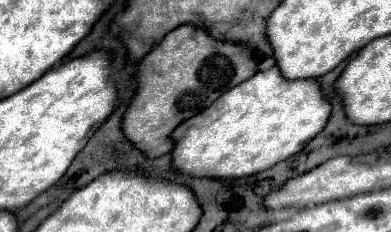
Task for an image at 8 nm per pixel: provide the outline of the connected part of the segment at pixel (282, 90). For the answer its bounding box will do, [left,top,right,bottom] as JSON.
[172,67,332,177]

